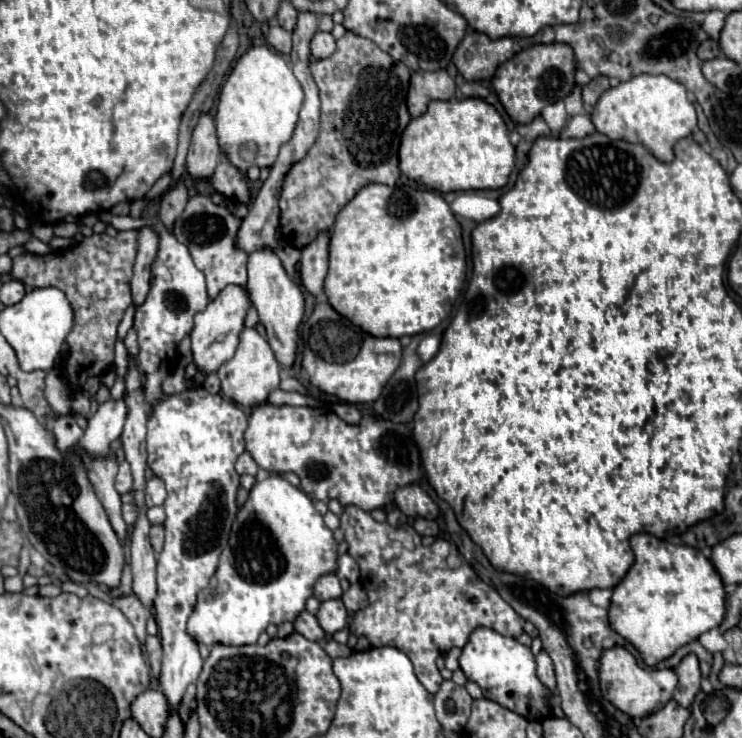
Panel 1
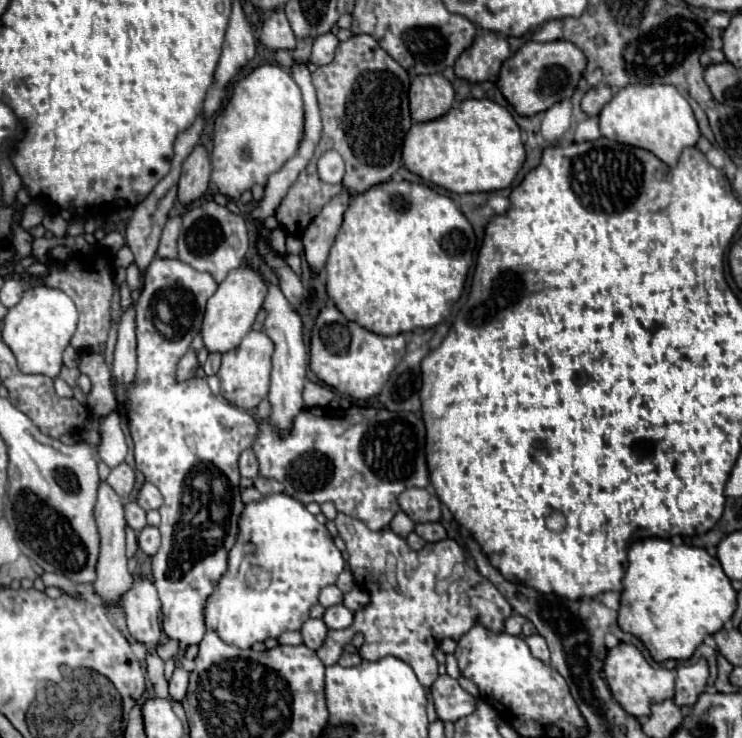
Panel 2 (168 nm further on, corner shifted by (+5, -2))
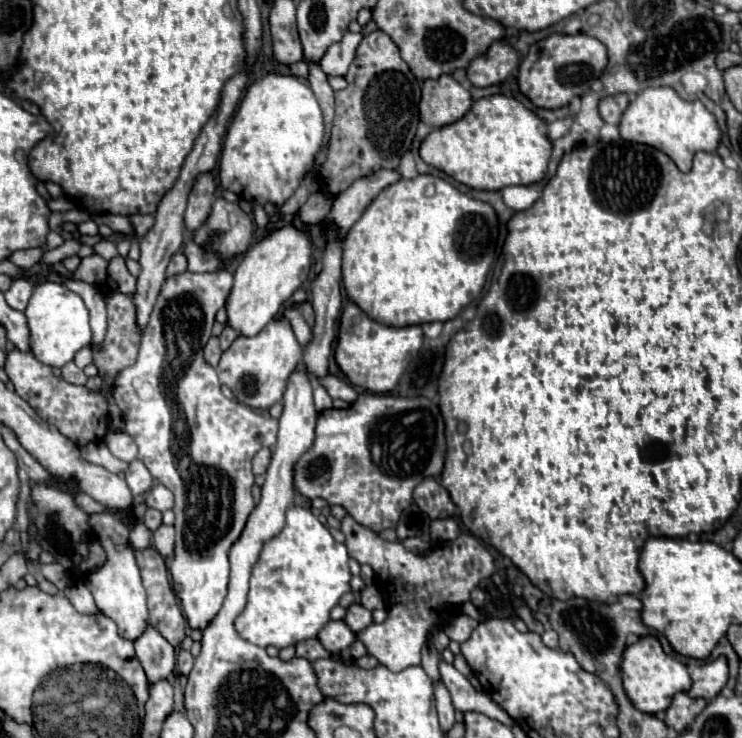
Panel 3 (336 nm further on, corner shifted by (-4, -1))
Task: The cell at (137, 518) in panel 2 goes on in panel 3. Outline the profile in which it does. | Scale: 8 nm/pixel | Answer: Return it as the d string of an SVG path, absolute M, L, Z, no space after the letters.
M148 508L146 510L146 516L144 516L144 524L154 532L162 524L162 512L160 510L154 510L154 508Z

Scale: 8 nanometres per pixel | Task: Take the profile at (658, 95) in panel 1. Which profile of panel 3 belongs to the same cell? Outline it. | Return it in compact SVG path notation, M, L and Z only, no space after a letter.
M646 88L636 94L618 128L624 140L642 142L668 154L682 172L690 170L696 152L716 152L722 136L714 114L710 114L702 102L686 102L672 88Z

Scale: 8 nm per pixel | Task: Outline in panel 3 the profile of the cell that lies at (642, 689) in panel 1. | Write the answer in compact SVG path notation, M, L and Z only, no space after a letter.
M644 636L624 650L622 678L624 678L624 690L628 698L640 712L646 712L646 714L656 714L666 710L676 692L690 690L688 668L676 658L672 658L670 654L666 654L656 636Z

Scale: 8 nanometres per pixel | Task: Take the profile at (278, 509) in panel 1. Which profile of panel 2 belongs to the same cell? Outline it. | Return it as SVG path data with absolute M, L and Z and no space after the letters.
M285 493L267 495L257 503L245 505L239 515L239 535L229 551L229 567L219 579L215 591L205 601L205 625L219 633L227 645L249 649L257 641L279 637L283 631L299 631L309 619L311 605L317 603L319 591L325 585L333 585L343 571L345 561L335 547L327 527L311 515L303 503Z

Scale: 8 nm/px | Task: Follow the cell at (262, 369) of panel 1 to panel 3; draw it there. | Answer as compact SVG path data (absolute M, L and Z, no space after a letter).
M286 316L272 320L256 336L238 336L230 348L222 354L216 374L222 384L226 384L240 404L246 404L256 410L268 410L272 404L280 402L290 374L302 362L302 346L298 344L292 326Z

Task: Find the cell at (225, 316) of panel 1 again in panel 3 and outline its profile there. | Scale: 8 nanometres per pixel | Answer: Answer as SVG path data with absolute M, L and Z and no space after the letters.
M294 224L272 230L254 244L234 270L234 286L226 302L228 324L244 336L256 336L282 308L282 304L302 286L312 268L312 240L308 230Z

